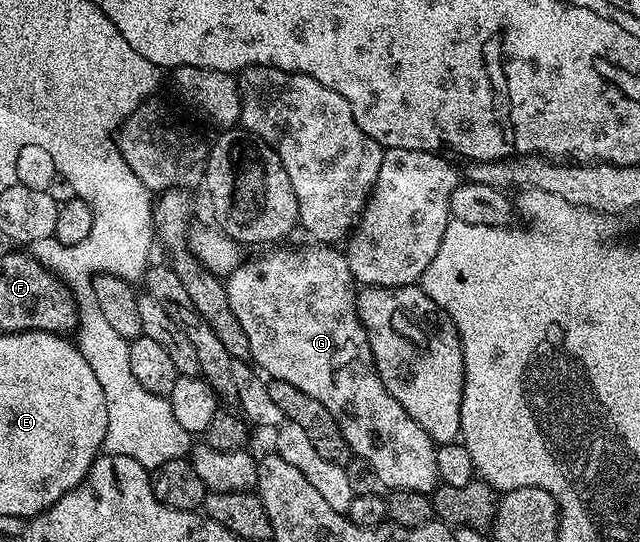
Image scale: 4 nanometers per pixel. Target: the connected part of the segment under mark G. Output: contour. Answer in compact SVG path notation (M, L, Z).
M313 244L310 250L277 249L281 248L270 249L273 250L270 254L265 254L262 258L253 258L250 262L248 260L242 261L227 275L227 281L225 282L225 291L227 292L227 300L231 304L231 312L235 312L236 318L243 328L243 333L247 336L249 358L255 363L256 369L264 372L270 379L295 384L295 388L299 388L299 392L307 392L307 396L315 396L315 400L319 400L319 404L323 404L323 408L327 408L327 412L331 412L331 416L335 416L350 451L370 465L382 487L389 490L410 490L411 492L423 492L432 495L439 485L437 446L431 440L431 436L427 436L427 432L423 432L423 428L419 428L419 424L415 424L415 420L411 420L411 416L407 416L403 404L399 404L399 400L395 400L395 396L391 396L391 392L387 392L387 388L375 368L371 356L371 344L367 340L367 332L363 328L361 317L357 311L358 287L349 271L344 253L340 249L337 251L337 248L329 244Z

